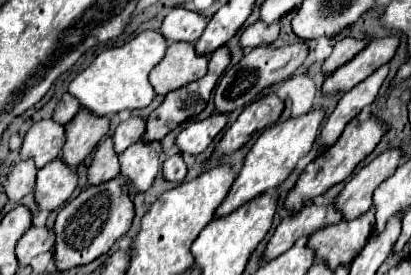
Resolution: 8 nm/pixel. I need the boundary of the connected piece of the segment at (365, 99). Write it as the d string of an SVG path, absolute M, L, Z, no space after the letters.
M389 63L379 67L365 81L361 81L359 85L355 85L351 91L347 91L341 97L341 101L337 103L335 111L331 113L331 117L327 119L327 123L325 123L325 127L323 127L321 135L319 135L321 149L331 147L339 139L339 135L343 133L345 125L355 115L359 115L359 111L363 107L367 107L367 105L371 105L375 101L375 97L377 97L377 93L379 93L379 89L381 89L381 85L383 85L383 81L387 77L387 73L389 73Z

